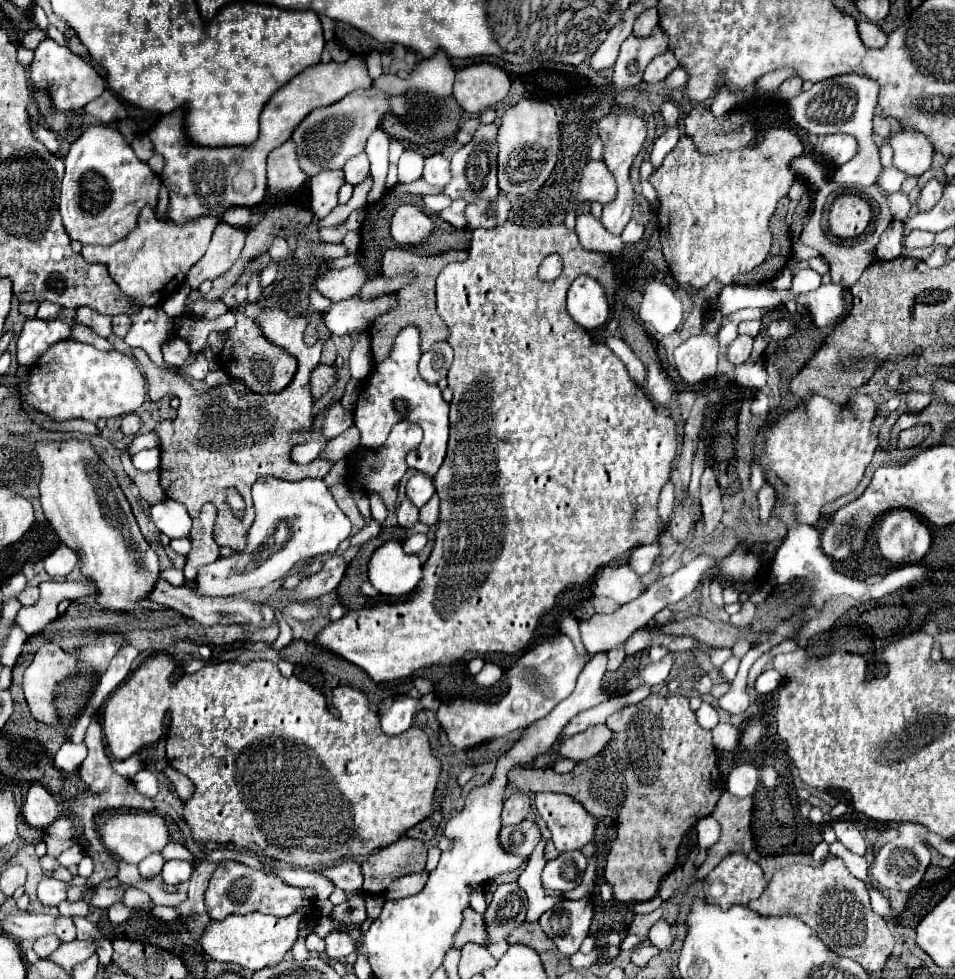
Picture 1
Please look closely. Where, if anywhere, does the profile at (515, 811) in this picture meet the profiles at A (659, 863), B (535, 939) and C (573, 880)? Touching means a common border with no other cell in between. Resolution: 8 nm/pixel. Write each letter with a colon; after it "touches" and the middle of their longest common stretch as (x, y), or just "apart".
A: touches (523, 791)
B: apart
C: apart

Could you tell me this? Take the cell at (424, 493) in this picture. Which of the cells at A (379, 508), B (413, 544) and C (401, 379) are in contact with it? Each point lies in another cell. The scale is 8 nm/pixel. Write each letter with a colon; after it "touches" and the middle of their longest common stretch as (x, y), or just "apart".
A: apart
B: apart
C: touches (425, 473)

